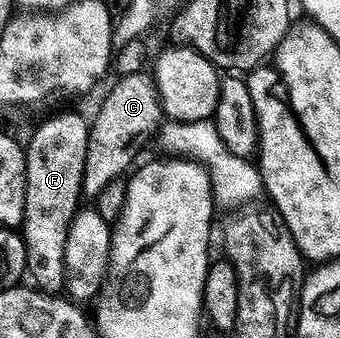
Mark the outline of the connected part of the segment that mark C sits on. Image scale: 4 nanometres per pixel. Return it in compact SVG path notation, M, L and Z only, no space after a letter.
M150 73L140 75L124 75L117 80L119 83L106 95L98 116L92 119L90 128L90 144L88 145L88 161L86 172L82 182L82 194L87 200L97 200L100 193L116 179L121 179L127 173L126 170L138 159L138 154L149 145L149 135L157 136L164 123L164 112L162 109L162 97L158 92L155 76Z

